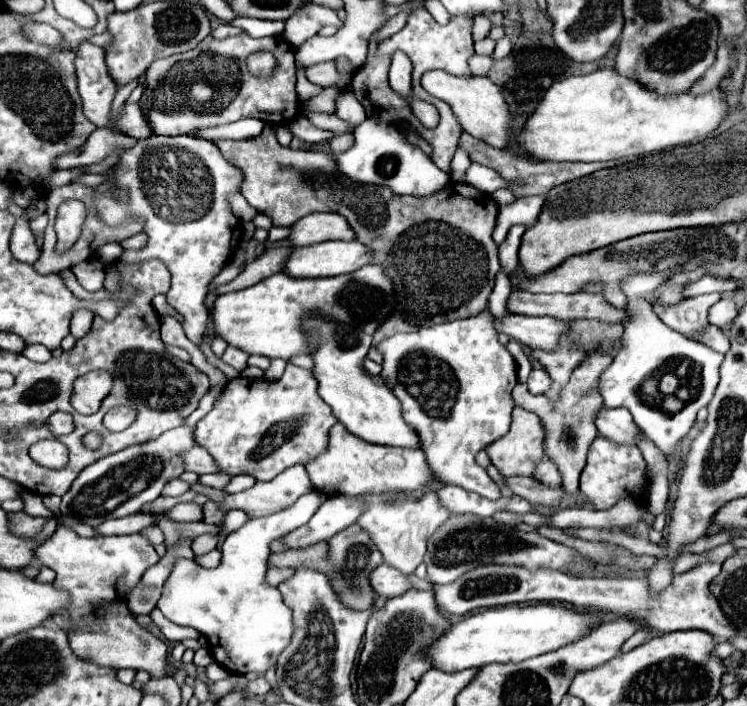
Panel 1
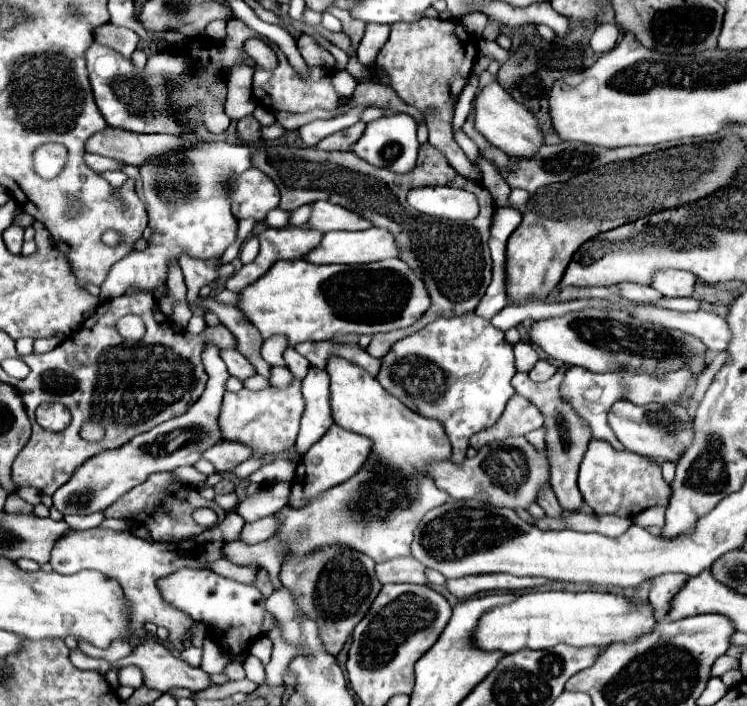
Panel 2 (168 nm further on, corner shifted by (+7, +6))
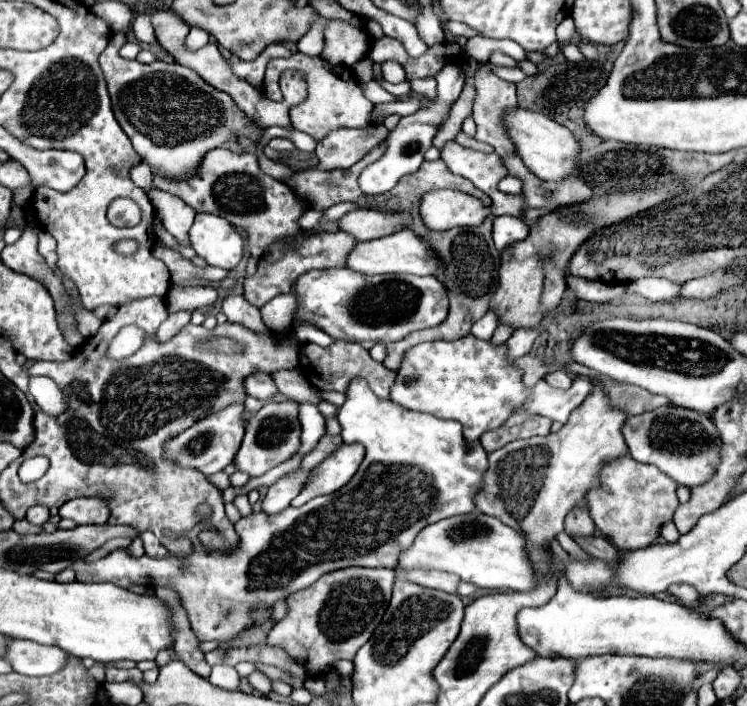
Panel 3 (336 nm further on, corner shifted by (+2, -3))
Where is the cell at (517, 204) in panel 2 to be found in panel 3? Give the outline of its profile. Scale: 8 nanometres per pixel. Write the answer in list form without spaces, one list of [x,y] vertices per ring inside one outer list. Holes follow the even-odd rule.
[[[507,176],[503,178],[498,184],[499,190],[502,192],[513,194],[513,195],[521,195],[522,194],[522,182],[512,176]]]

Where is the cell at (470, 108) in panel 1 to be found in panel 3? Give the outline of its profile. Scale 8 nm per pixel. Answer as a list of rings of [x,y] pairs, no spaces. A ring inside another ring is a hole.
[[[515,109],[505,113],[505,123],[509,129],[509,137],[513,139],[517,153],[525,161],[525,165],[543,181],[565,181],[573,169],[577,169],[577,153],[581,153],[577,137],[557,121],[547,115],[539,115],[527,109]]]

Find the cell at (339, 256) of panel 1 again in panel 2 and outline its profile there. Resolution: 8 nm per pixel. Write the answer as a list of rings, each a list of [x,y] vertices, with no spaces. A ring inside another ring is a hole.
[[[368,228],[362,232],[326,232],[316,250],[308,252],[304,260],[312,264],[368,264],[396,256],[398,248],[394,246],[394,236],[382,228]]]

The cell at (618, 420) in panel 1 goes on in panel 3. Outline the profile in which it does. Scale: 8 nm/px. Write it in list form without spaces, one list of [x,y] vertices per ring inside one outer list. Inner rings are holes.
[[[659,407],[651,413],[631,417],[623,427],[623,435],[629,445],[629,455],[635,461],[659,467],[679,485],[703,485],[717,469],[721,437],[717,437],[717,427],[711,417],[703,413],[685,407]]]

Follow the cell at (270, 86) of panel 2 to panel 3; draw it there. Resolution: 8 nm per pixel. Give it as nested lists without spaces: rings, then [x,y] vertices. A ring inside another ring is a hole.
[[[299,51],[293,53],[291,57],[287,57],[287,59],[271,59],[269,65],[267,65],[263,91],[273,101],[281,101],[279,77],[281,77],[283,69],[299,69],[307,77],[309,97],[305,99],[305,103],[301,103],[297,107],[291,107],[291,111],[289,111],[293,127],[297,131],[305,131],[305,133],[313,135],[313,139],[319,141],[319,139],[323,139],[323,135],[327,135],[329,131],[333,131],[337,127],[367,127],[367,125],[371,125],[373,103],[369,103],[369,99],[363,95],[363,87],[353,77],[349,67],[333,67],[323,57],[303,55]]]

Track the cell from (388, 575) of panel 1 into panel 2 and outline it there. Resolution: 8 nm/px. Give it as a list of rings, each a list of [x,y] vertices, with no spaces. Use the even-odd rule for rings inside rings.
[[[414,556],[406,558],[394,558],[382,564],[376,564],[376,576],[380,584],[400,584],[400,582],[410,582],[410,584],[428,584],[424,576],[424,564],[420,564]]]

